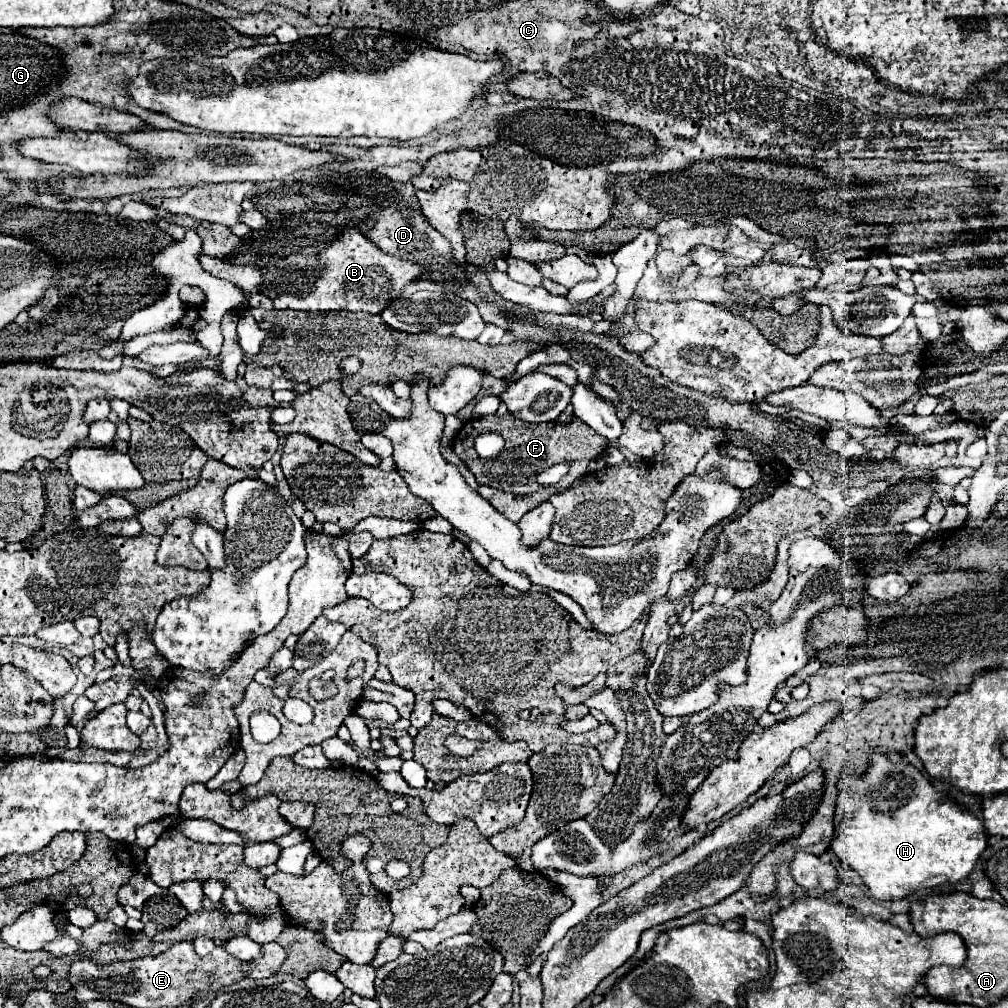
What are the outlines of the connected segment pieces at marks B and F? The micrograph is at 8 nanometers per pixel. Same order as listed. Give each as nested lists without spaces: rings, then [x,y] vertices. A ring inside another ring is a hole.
[[[350,228],[338,236],[328,248],[320,253],[320,263],[323,263],[321,275],[316,280],[314,290],[306,296],[282,294],[274,298],[274,308],[294,308],[294,310],[352,310],[352,312],[372,312],[380,314],[386,308],[390,298],[396,298],[402,292],[402,286],[420,278],[422,268],[408,258],[394,258],[372,246],[372,242],[362,236],[358,230]]]
[[[490,414],[484,418],[468,420],[462,426],[462,430],[454,436],[452,448],[458,454],[458,458],[468,466],[468,470],[476,476],[476,480],[480,484],[488,484],[498,490],[524,496],[524,494],[532,494],[534,490],[540,488],[536,478],[542,470],[546,470],[558,462],[564,462],[564,460],[570,460],[572,466],[570,466],[570,472],[556,484],[556,488],[558,490],[570,488],[578,478],[582,478],[588,472],[590,460],[594,460],[596,456],[600,456],[608,448],[608,440],[600,438],[600,434],[596,434],[590,426],[586,426],[586,422],[582,422],[576,416],[568,424],[560,424],[560,422],[530,424],[526,420],[514,418],[512,414],[504,414],[504,416]],[[486,432],[496,432],[506,440],[506,446],[494,458],[480,458],[474,450],[474,440]]]

